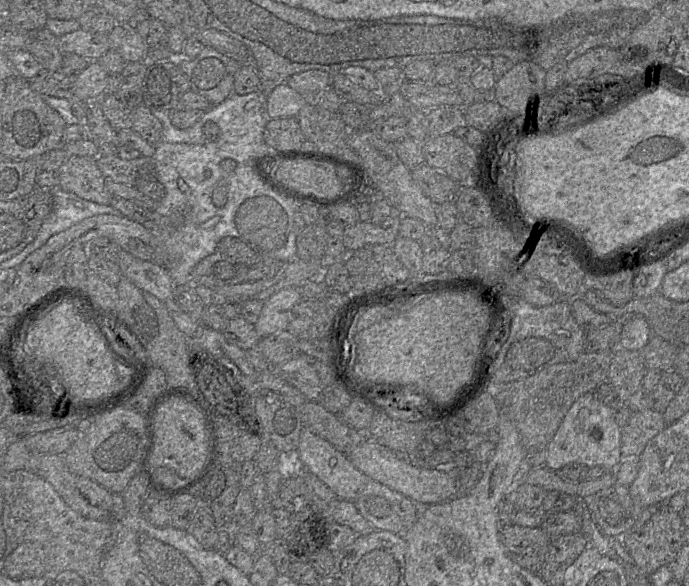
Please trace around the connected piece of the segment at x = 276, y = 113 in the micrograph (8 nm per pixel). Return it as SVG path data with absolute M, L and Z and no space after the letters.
M278 85L266 99L267 118L296 118L305 104L303 97L289 85Z

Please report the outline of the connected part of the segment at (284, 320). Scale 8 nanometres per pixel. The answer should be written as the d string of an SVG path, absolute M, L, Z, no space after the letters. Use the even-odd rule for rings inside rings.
M287 287L264 301L260 316L254 324L260 338L286 331L291 311L301 298L296 287Z

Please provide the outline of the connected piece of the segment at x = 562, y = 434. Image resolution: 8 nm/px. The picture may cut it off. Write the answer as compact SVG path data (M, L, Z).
M587 392L572 404L548 443L544 466L559 471L568 464L577 463L589 468L602 466L615 470L623 461L620 447L621 428L614 420L611 407L600 402L594 392Z

